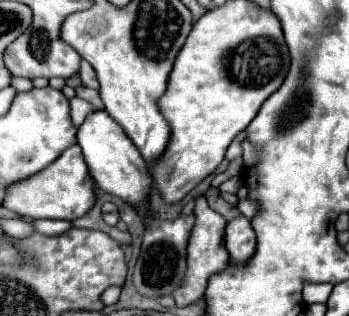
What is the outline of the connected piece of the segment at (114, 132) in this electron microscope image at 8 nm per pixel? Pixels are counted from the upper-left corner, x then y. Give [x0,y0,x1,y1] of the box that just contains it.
[76,111,152,215]

